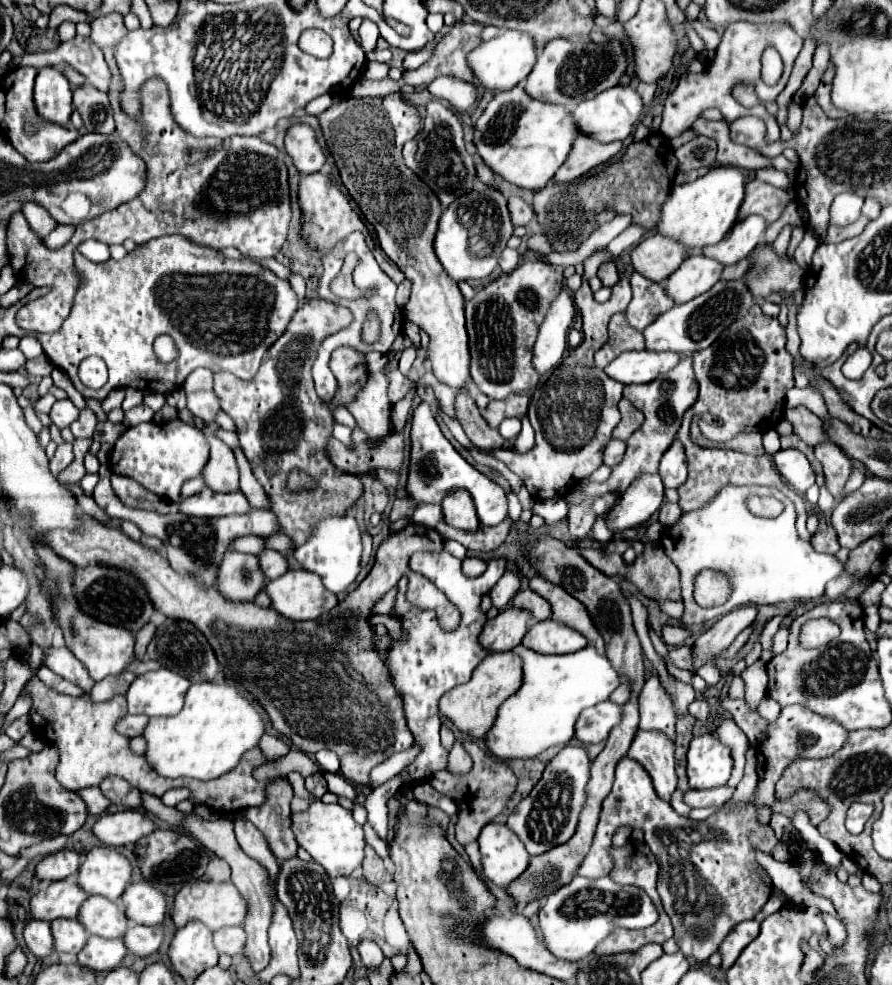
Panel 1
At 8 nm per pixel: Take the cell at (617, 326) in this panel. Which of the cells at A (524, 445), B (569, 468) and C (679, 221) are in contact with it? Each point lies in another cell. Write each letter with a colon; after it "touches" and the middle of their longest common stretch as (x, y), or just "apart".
A: apart
B: touches (606, 341)
C: apart

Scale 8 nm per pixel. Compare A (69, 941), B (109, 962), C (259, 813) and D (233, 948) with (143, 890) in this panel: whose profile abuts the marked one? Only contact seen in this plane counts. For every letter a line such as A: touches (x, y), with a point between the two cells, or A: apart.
A: apart
B: apart
C: apart
D: apart

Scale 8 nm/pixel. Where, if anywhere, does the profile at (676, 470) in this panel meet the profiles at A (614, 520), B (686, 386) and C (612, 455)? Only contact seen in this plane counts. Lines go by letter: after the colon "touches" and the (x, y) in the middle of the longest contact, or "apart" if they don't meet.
A: touches (661, 481)
B: touches (664, 453)
C: apart

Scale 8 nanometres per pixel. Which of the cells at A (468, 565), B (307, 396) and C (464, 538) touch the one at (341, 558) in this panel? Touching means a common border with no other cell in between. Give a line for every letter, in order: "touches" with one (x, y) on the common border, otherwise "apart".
A: apart
B: touches (318, 523)
C: apart

